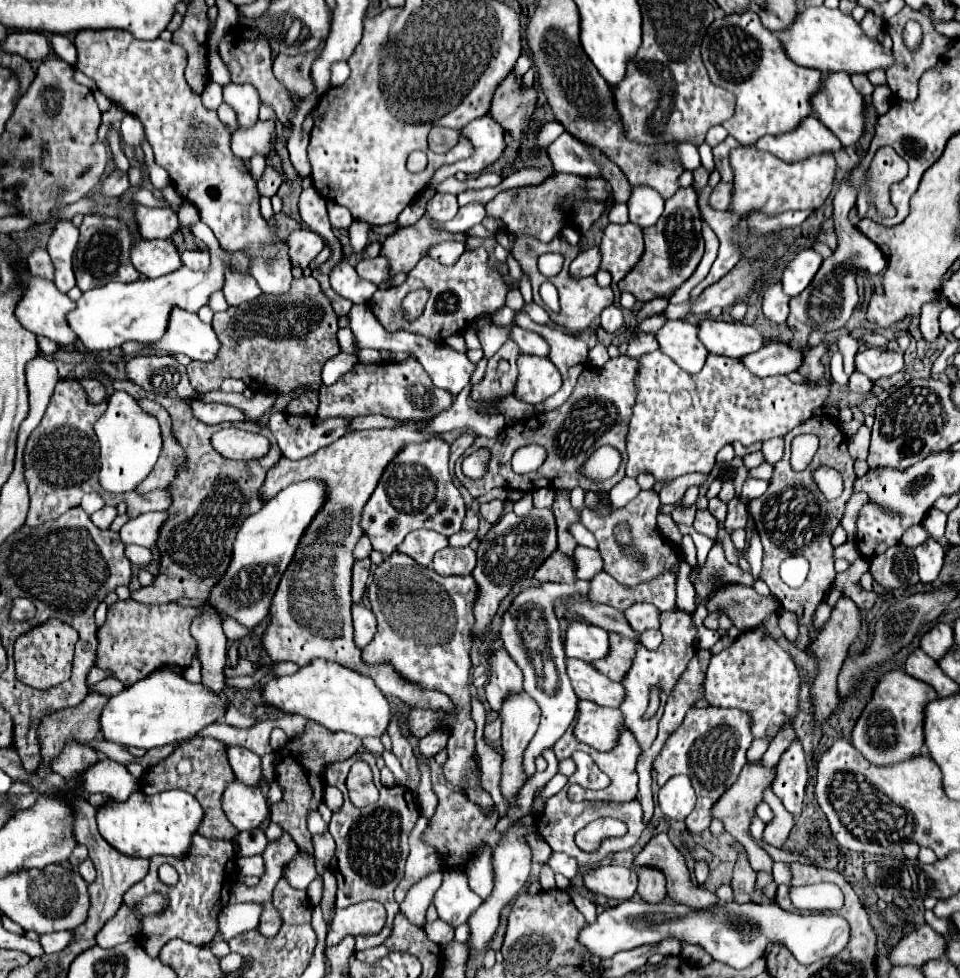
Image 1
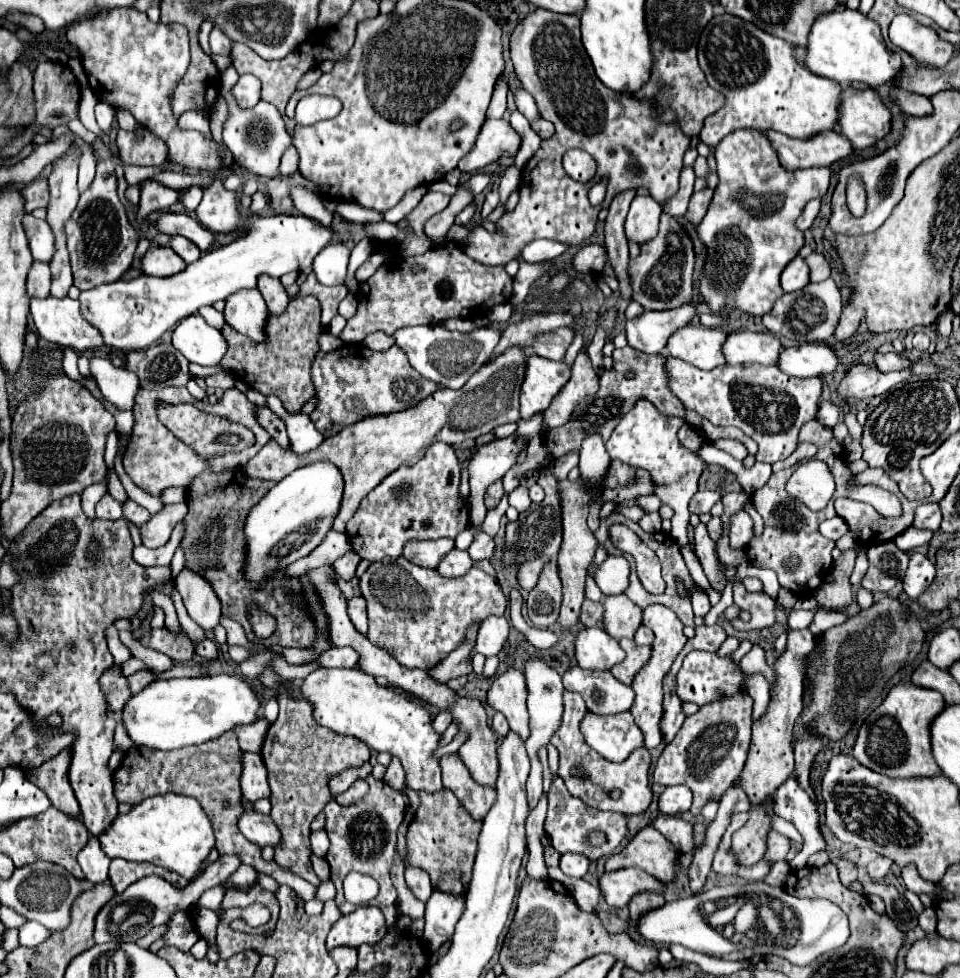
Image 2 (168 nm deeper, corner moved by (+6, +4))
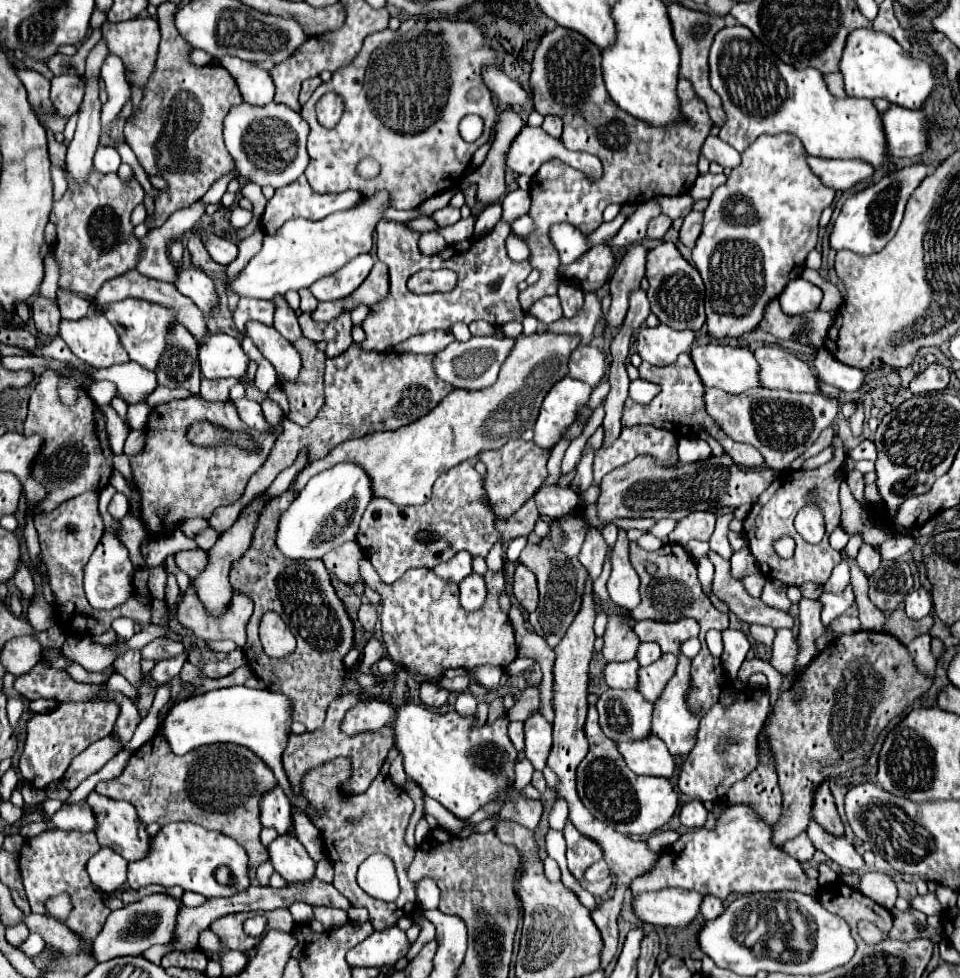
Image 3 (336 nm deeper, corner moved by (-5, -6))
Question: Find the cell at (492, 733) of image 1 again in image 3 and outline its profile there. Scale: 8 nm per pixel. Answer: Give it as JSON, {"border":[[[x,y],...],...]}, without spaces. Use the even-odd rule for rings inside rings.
{"border":[[[510,722],[510,726],[508,726],[508,736],[510,736],[514,748],[516,748],[518,752],[522,752],[522,750],[524,750],[524,724],[522,724],[522,722]]]}

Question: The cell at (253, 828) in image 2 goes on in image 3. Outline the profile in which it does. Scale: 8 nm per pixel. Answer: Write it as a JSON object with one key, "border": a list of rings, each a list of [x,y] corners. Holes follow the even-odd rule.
{"border":[[[288,834],[278,836],[270,846],[268,846],[268,854],[270,854],[270,862],[274,866],[274,870],[286,880],[286,882],[302,882],[302,880],[310,880],[314,876],[316,864],[312,862],[312,858],[308,856],[306,848]]]}

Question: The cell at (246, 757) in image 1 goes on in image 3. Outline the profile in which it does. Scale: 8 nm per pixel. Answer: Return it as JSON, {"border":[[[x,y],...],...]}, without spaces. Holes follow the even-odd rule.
{"border":[[[276,784],[260,800],[260,820],[262,820],[262,826],[276,828],[278,834],[286,834],[288,826],[292,824],[290,800],[284,794],[284,790],[280,790],[280,784]]]}

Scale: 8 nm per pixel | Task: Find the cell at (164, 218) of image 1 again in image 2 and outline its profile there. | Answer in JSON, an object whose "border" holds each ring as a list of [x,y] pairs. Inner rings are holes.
{"border":[[[163,212],[161,218],[157,220],[155,228],[163,234],[169,234],[169,236],[185,236],[189,238],[191,242],[195,242],[199,246],[201,252],[207,252],[215,240],[215,236],[195,218],[187,216],[187,214],[171,214],[171,212]]]}

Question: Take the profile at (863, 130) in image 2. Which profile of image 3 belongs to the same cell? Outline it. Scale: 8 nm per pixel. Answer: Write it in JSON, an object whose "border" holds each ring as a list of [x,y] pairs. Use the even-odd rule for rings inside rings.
{"border":[[[892,104],[880,114],[886,134],[888,156],[914,158],[926,150],[926,116],[920,110],[904,110]]]}

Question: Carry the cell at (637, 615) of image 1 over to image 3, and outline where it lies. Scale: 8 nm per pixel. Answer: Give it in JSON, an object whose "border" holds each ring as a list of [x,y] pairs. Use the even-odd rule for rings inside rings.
{"border":[[[604,562],[602,574],[594,580],[594,594],[600,600],[602,612],[608,616],[608,626],[604,632],[604,658],[608,662],[624,662],[632,660],[636,656],[636,650],[640,646],[640,638],[636,638],[636,632],[632,628],[632,616],[626,608],[612,602],[612,598],[606,592],[606,580],[610,576],[610,562]]]}

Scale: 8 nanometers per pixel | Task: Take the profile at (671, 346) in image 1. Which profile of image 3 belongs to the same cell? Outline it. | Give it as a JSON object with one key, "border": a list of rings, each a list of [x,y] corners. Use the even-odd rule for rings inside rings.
{"border":[[[720,342],[706,344],[706,346],[694,346],[690,350],[690,358],[704,386],[720,388],[728,394],[742,394],[754,386],[760,386],[758,364],[754,360],[754,354],[746,346],[730,346],[730,344],[720,344]]]}

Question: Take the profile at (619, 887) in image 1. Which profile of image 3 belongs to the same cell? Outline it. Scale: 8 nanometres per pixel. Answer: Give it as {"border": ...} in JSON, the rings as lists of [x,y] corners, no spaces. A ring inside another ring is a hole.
{"border":[[[664,888],[632,896],[636,918],[656,926],[686,926],[700,910],[702,894],[682,888]]]}

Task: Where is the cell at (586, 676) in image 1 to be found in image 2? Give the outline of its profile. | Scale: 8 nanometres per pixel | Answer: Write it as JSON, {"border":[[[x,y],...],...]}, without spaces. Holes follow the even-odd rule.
{"border":[[[573,666],[563,674],[563,686],[569,692],[579,692],[589,712],[597,716],[627,712],[635,702],[633,688],[619,682],[611,672],[593,672]]]}

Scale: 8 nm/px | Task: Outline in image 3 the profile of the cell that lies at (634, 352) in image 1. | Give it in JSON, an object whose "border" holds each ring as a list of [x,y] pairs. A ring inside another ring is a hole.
{"border":[[[658,324],[654,328],[644,326],[636,340],[636,348],[642,360],[654,366],[672,364],[680,354],[690,352],[692,344],[694,344],[692,330],[672,330],[670,326],[664,324]]]}

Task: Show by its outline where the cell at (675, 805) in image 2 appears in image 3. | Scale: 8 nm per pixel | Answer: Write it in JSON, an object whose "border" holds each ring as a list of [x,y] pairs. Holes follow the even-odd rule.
{"border":[[[690,800],[680,808],[680,822],[688,828],[702,828],[706,822],[706,806],[700,800]]]}

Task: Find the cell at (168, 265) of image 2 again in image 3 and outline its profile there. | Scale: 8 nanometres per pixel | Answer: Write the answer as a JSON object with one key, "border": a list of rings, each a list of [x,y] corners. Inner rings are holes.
{"border":[[[180,268],[176,272],[174,286],[176,290],[180,290],[180,294],[188,296],[202,312],[210,312],[218,302],[212,278],[208,278],[208,274],[200,268]]]}

